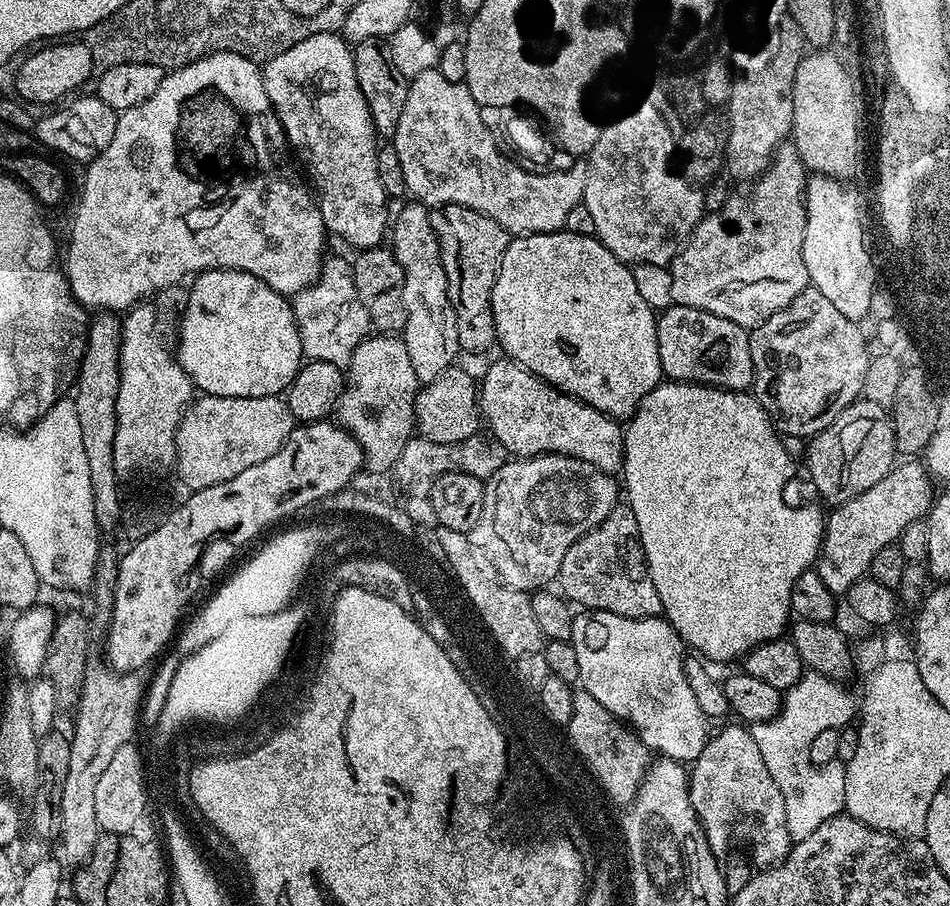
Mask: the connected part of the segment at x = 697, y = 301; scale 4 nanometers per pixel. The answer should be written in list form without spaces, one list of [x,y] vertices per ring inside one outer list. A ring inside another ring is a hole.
[[[791,142],[781,144],[772,163],[749,187],[752,189],[748,196],[729,195],[726,206],[722,206],[720,212],[709,211],[703,220],[696,223],[696,229],[689,234],[670,265],[673,301],[730,318],[730,322],[751,330],[802,294],[802,290],[809,287],[806,262],[802,262],[802,238],[806,238],[805,183],[806,169],[796,145]]]

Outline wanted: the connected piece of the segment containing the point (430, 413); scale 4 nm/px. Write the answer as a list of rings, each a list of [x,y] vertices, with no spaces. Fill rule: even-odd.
[[[461,366],[442,370],[438,378],[427,381],[417,391],[414,402],[414,428],[430,442],[462,442],[477,435],[482,428],[482,413],[478,395],[477,377],[472,377]]]

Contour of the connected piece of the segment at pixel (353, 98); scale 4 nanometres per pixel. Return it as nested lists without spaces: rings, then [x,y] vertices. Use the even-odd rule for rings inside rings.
[[[334,32],[314,34],[310,38],[302,38],[302,42],[290,46],[290,50],[282,50],[282,54],[263,65],[262,71],[266,98],[270,98],[284,128],[289,149],[304,159],[312,175],[311,183],[325,228],[333,237],[341,236],[355,250],[381,247],[390,228],[388,196],[384,193],[384,180],[380,177],[380,164],[376,161],[376,127],[372,125],[366,98],[358,86],[356,58],[349,42],[343,35]]]

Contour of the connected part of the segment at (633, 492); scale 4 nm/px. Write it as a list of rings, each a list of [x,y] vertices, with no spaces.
[[[662,382],[636,407],[624,428],[624,462],[622,465],[622,488],[628,491],[626,503],[638,518],[640,544],[644,547],[644,558],[648,561],[648,573],[662,598],[663,615],[672,629],[680,636],[689,649],[697,648],[701,657],[712,660],[736,660],[748,655],[757,644],[767,640],[778,640],[789,627],[792,611],[792,591],[794,582],[803,572],[815,565],[824,541],[825,513],[816,508],[791,508],[784,501],[784,487],[792,476],[792,460],[784,449],[785,441],[768,411],[756,401],[751,391],[735,392],[729,388],[711,388],[708,384],[691,382]]]

